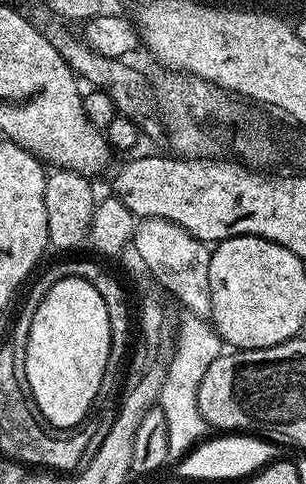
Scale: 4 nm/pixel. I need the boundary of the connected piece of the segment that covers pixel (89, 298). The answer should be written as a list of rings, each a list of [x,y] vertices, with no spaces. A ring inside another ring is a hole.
[[[70,276],[50,286],[31,320],[25,375],[39,412],[43,412],[52,429],[72,430],[84,423],[101,393],[110,348],[107,304],[103,304],[103,296],[99,296],[88,278]]]

